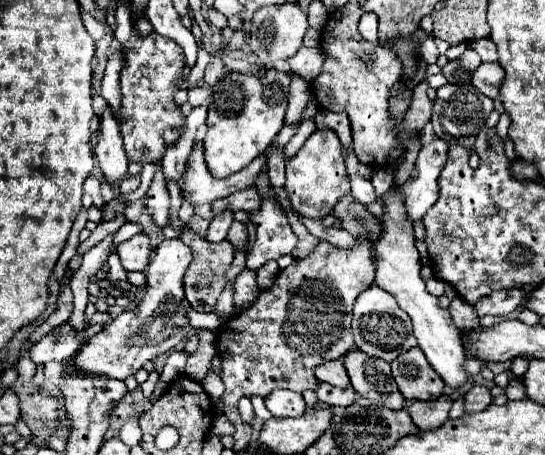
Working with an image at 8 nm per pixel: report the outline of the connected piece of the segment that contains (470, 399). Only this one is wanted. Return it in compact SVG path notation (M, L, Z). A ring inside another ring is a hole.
M473 385L473 387L465 393L465 413L477 413L477 411L483 411L483 409L489 407L491 401L493 401L493 399L491 399L487 387Z

